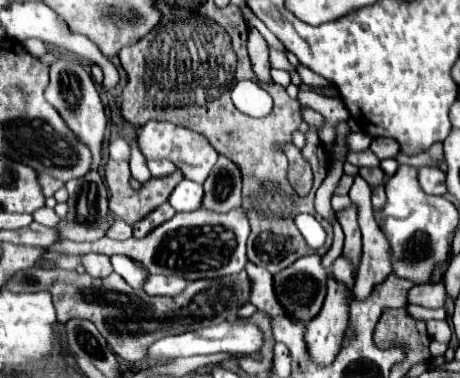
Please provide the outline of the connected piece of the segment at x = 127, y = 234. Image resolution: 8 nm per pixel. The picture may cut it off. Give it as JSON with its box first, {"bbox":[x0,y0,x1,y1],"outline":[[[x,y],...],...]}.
{"bbox":[113,216,133,240],"outline":[[[115,216],[115,224],[113,224],[113,240],[127,240],[127,238],[131,238],[133,234],[131,234],[131,228],[121,220],[121,218],[117,218]]]}

